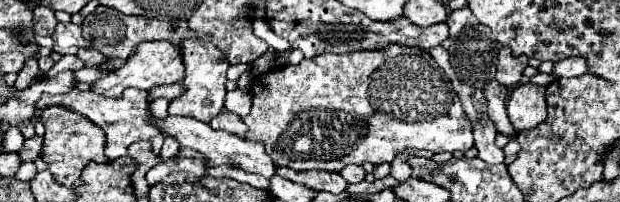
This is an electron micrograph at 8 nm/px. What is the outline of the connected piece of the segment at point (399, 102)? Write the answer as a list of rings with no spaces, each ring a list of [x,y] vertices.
[[[389,45],[387,49],[379,51],[355,51],[355,53],[345,53],[345,55],[333,55],[333,53],[323,53],[313,59],[303,59],[299,65],[287,65],[287,67],[275,67],[275,71],[269,71],[265,75],[259,75],[251,83],[251,93],[253,93],[253,107],[251,113],[243,119],[245,125],[249,127],[247,139],[261,141],[267,145],[267,155],[275,159],[277,165],[291,167],[291,169],[323,169],[331,173],[339,173],[345,165],[381,165],[381,163],[391,163],[399,153],[405,153],[407,149],[425,149],[431,153],[445,153],[445,151],[467,151],[473,147],[473,125],[467,119],[463,105],[459,97],[455,95],[451,81],[447,79],[445,71],[433,61],[433,57],[421,49],[421,47],[403,47],[403,45]]]

